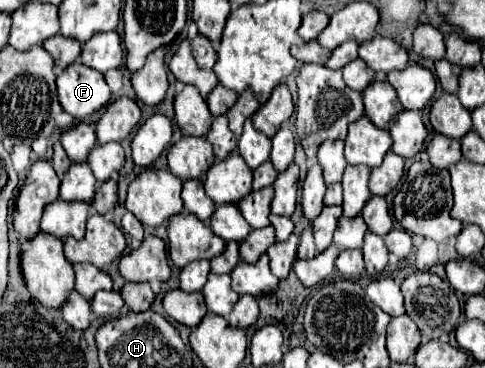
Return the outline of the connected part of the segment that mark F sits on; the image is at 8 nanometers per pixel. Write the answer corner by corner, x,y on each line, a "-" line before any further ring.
82,63
70,65
56,79
60,105
76,121
84,121
92,113
110,103
110,87
102,73
88,69

